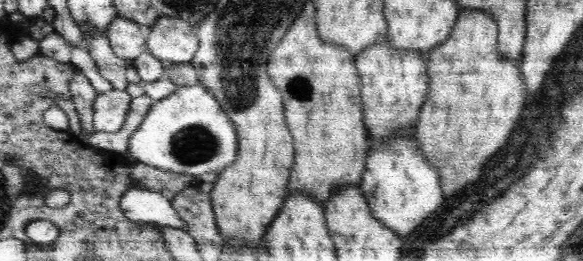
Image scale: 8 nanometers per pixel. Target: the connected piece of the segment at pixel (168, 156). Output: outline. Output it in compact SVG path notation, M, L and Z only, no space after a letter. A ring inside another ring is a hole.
M198 82L190 86L178 86L174 94L155 101L146 118L142 120L142 125L136 129L135 134L132 134L126 154L134 157L137 163L178 174L195 176L213 172L218 174L236 160L238 135L234 123L222 110L214 95Z

